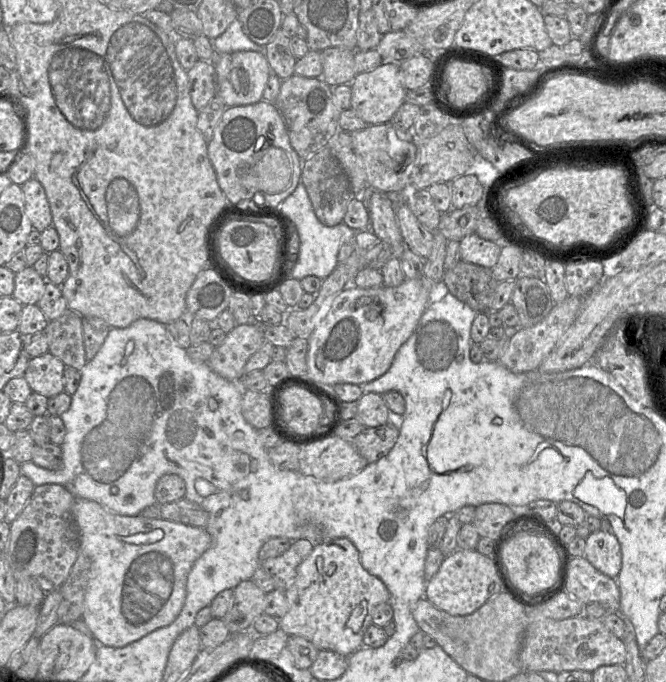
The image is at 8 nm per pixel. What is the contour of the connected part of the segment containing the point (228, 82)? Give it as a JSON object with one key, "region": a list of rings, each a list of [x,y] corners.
{"region":[[[237,51],[219,56],[215,64],[217,96],[222,98],[226,107],[254,104],[263,100],[271,70],[266,57],[255,51]]]}

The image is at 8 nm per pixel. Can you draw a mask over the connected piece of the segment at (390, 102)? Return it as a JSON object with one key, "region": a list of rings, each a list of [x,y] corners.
{"region":[[[385,63],[369,72],[357,73],[350,83],[351,109],[367,124],[389,123],[406,102],[407,90],[403,86],[400,77],[398,63]]]}

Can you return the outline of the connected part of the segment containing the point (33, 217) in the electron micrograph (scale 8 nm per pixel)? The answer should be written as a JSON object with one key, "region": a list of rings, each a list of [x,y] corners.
{"region":[[[34,177],[22,185],[24,205],[33,229],[42,232],[52,226],[52,213],[45,190]]]}

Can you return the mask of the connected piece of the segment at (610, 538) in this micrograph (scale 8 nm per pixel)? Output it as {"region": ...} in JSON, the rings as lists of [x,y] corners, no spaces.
{"region":[[[591,532],[586,538],[584,557],[597,570],[612,578],[617,578],[621,570],[621,547],[614,533]]]}

